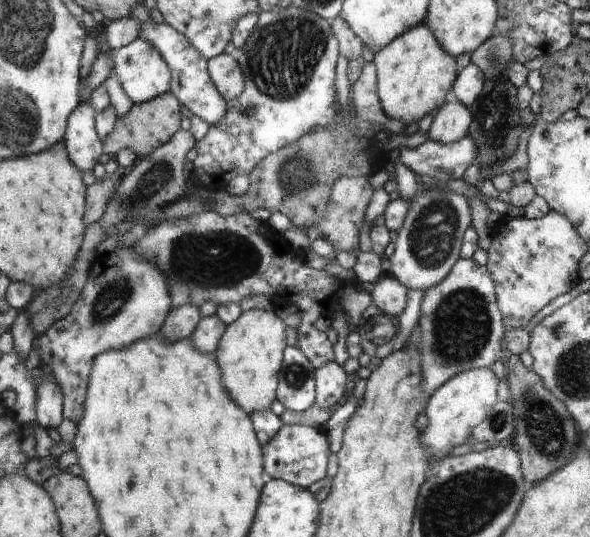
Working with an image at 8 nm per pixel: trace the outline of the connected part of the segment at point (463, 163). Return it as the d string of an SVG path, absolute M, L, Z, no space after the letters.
M469 135L461 142L446 145L428 139L414 148L402 147L398 164L420 175L447 183L460 179L470 165L477 162L477 144Z

